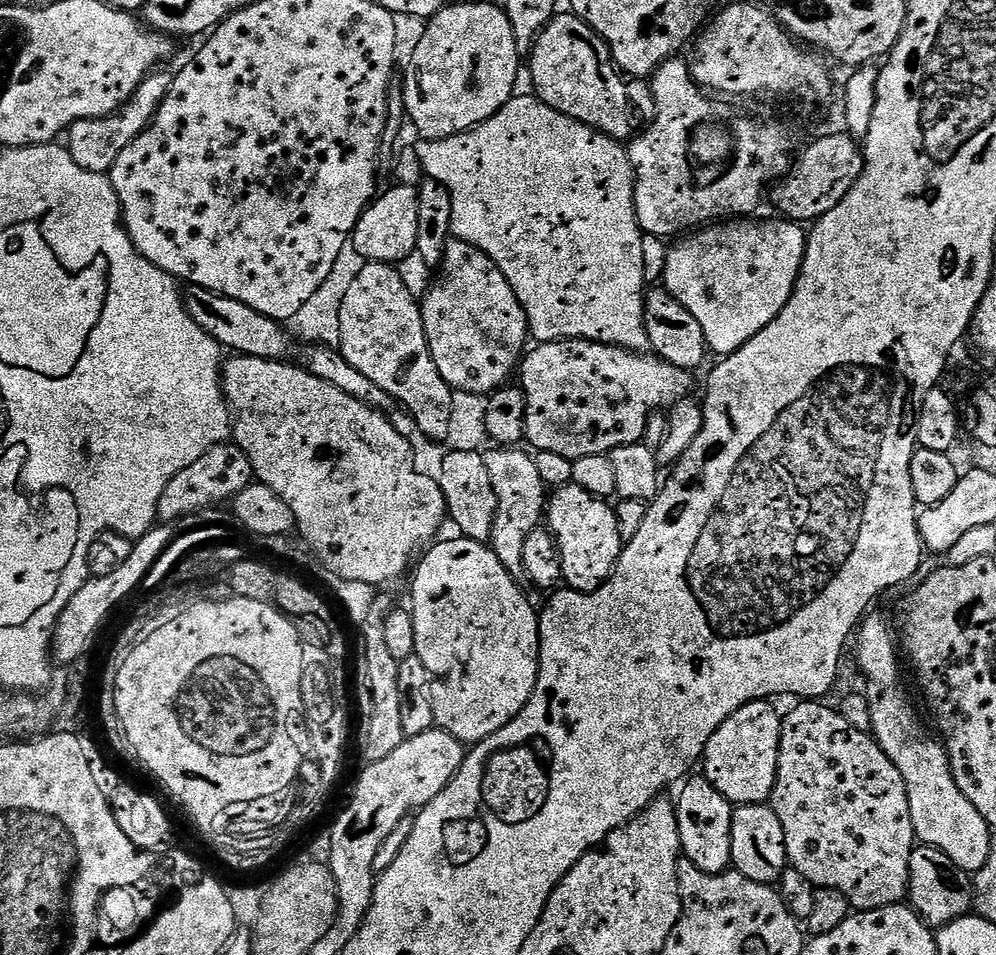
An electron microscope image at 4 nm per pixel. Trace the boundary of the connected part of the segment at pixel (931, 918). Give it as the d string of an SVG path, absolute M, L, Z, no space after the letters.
M917 846L912 849L910 858L907 899L911 907L928 923L929 928L939 930L973 911L974 880L969 873L954 866L954 862L950 862L950 858L942 854L942 850Z

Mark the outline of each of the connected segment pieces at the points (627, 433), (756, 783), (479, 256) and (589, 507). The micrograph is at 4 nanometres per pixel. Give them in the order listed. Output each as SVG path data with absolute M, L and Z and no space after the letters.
M555 340L549 344L536 344L533 349L533 352L531 349L527 353L526 359L522 364L522 373L524 372L522 391L528 401L524 435L527 443L532 443L537 453L550 451L553 454L560 454L563 458L573 461L578 458L586 458L590 454L602 454L606 456L611 454L615 448L621 448L627 444L641 443L645 432L650 427L650 421L653 419L653 417L651 418L652 408L672 408L679 400L686 399L688 391L692 388L692 378L694 378L692 372L682 370L678 366L672 366L652 354L630 352L626 348L615 348L609 344L599 344L598 342L590 342L589 340Z
M755 700L742 706L714 734L710 734L710 742L706 742L702 757L702 775L710 781L734 806L742 804L768 804L772 799L772 791L776 785L778 774L778 754L780 753L781 713L776 713L775 703L768 700Z
M449 239L439 276L422 300L429 352L453 390L487 397L505 387L512 371L521 367L524 343L530 340L526 310L502 270L470 242Z
M573 483L557 487L551 493L546 524L560 547L563 583L573 592L595 592L608 581L620 561L620 520L610 505L608 500L600 500Z

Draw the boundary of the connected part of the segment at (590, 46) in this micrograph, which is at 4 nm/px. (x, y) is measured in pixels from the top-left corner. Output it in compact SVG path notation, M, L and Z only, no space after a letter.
M557 14L532 46L532 84L546 106L606 134L628 142L637 135L636 120L628 105L629 81L618 71L608 43L575 14Z

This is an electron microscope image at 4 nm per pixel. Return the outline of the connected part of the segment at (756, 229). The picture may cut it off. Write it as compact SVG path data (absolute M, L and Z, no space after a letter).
M736 218L731 222L716 222L711 226L701 227L691 234L685 235L683 237L685 240L681 244L674 245L669 250L668 257L664 260L663 287L677 302L682 306L686 306L686 310L690 310L690 314L694 314L694 318L698 318L698 326L702 326L702 334L708 343L709 353L716 355L717 352L717 357L728 356L731 352L738 351L746 342L750 342L750 338L754 338L754 334L761 332L783 310L790 298L790 294L794 290L796 280L800 276L800 267L804 261L804 252L808 248L808 237L801 225L783 218L777 219L777 221L776 228L772 224L751 224L753 221L748 218Z

